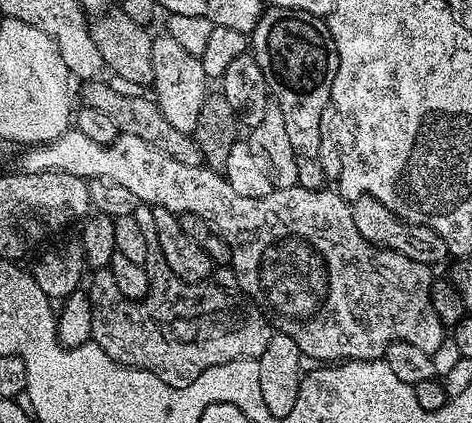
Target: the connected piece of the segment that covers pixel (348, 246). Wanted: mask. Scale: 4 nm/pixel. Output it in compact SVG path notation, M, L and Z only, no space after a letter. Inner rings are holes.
M69 129L49 143L30 145L23 151L26 152L16 165L18 171L59 171L87 181L111 179L136 193L143 204L163 207L177 216L196 213L196 217L204 217L210 228L228 241L228 249L232 249L230 267L238 278L237 290L247 291L250 294L247 296L268 316L275 332L279 336L287 335L303 355L319 361L378 361L385 356L388 345L396 341L408 341L408 345L416 345L432 355L444 338L442 322L430 300L431 268L360 237L360 229L352 221L350 203L337 190L280 187L268 193L268 197L244 197L228 185L225 174L205 165L180 165L180 161L172 161L166 152L140 141L140 137L123 134L108 145L98 145L85 133Z

